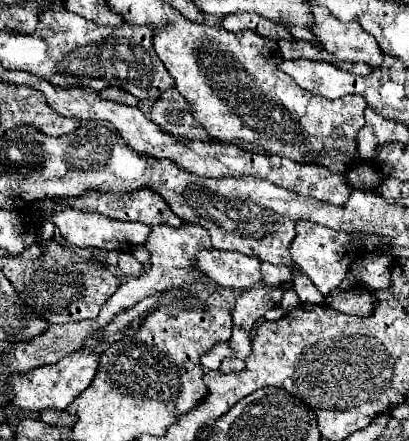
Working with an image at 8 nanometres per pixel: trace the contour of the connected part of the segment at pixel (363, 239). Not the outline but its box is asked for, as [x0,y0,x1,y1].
[289,221,391,297]

